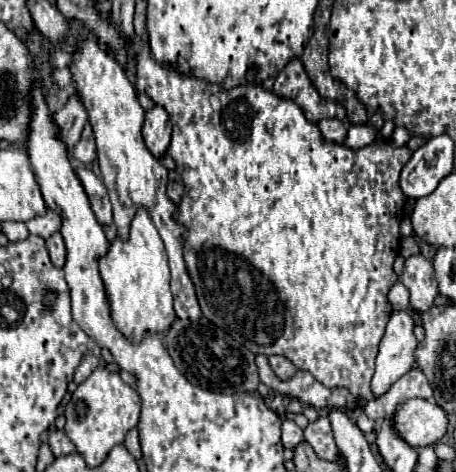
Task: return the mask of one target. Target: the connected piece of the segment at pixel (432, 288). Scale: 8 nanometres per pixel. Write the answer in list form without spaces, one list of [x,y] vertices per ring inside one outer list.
[[[420,253],[408,257],[404,265],[404,273],[400,275],[400,281],[410,291],[410,309],[422,313],[432,307],[438,295],[438,283],[436,283],[434,267],[430,259],[426,259]]]

